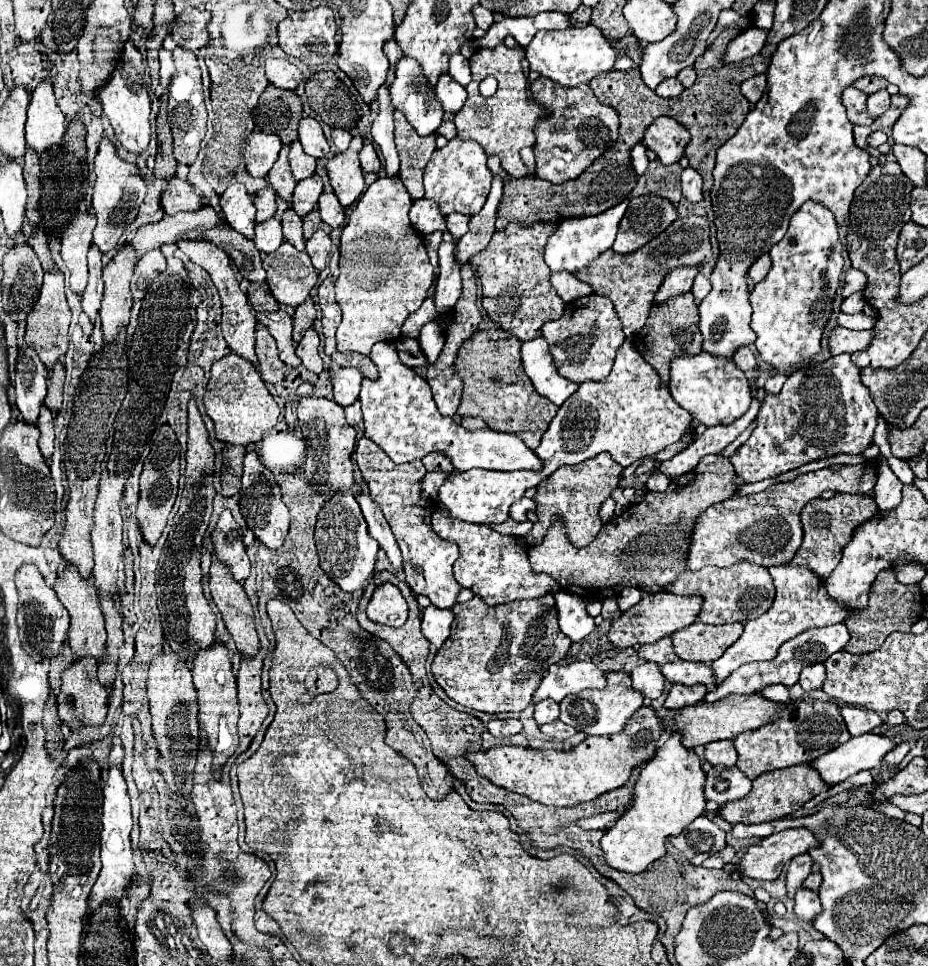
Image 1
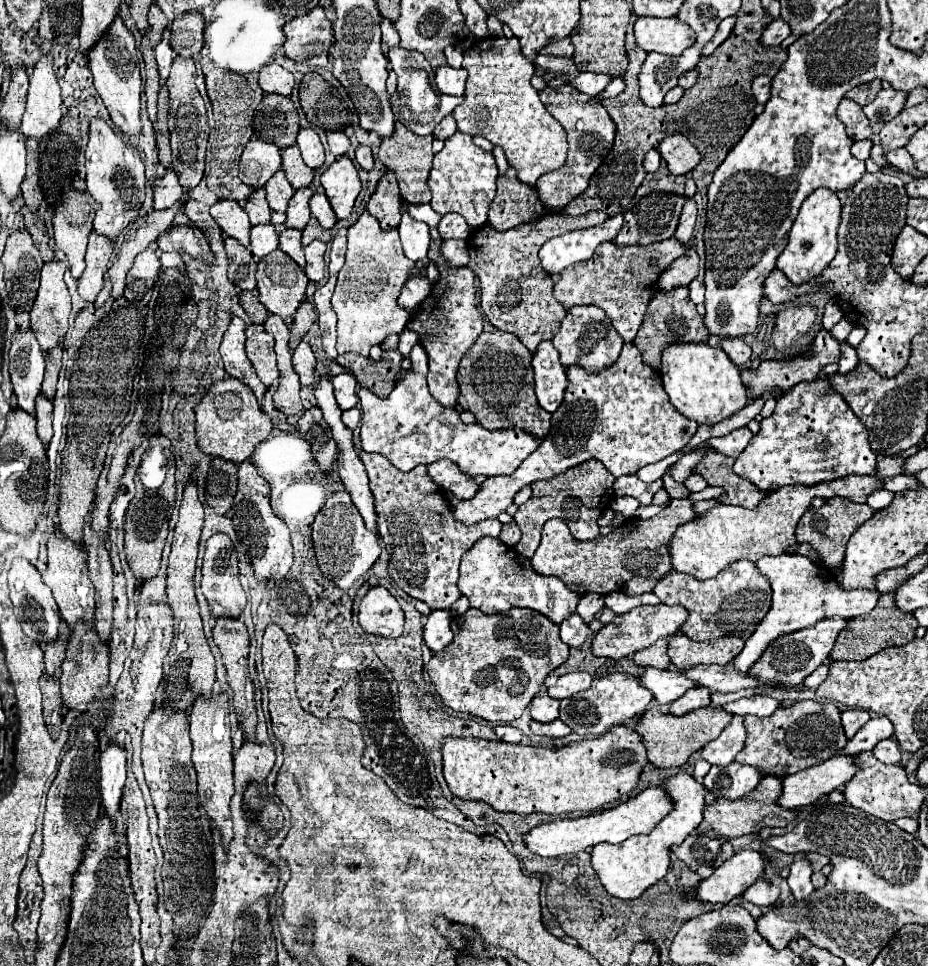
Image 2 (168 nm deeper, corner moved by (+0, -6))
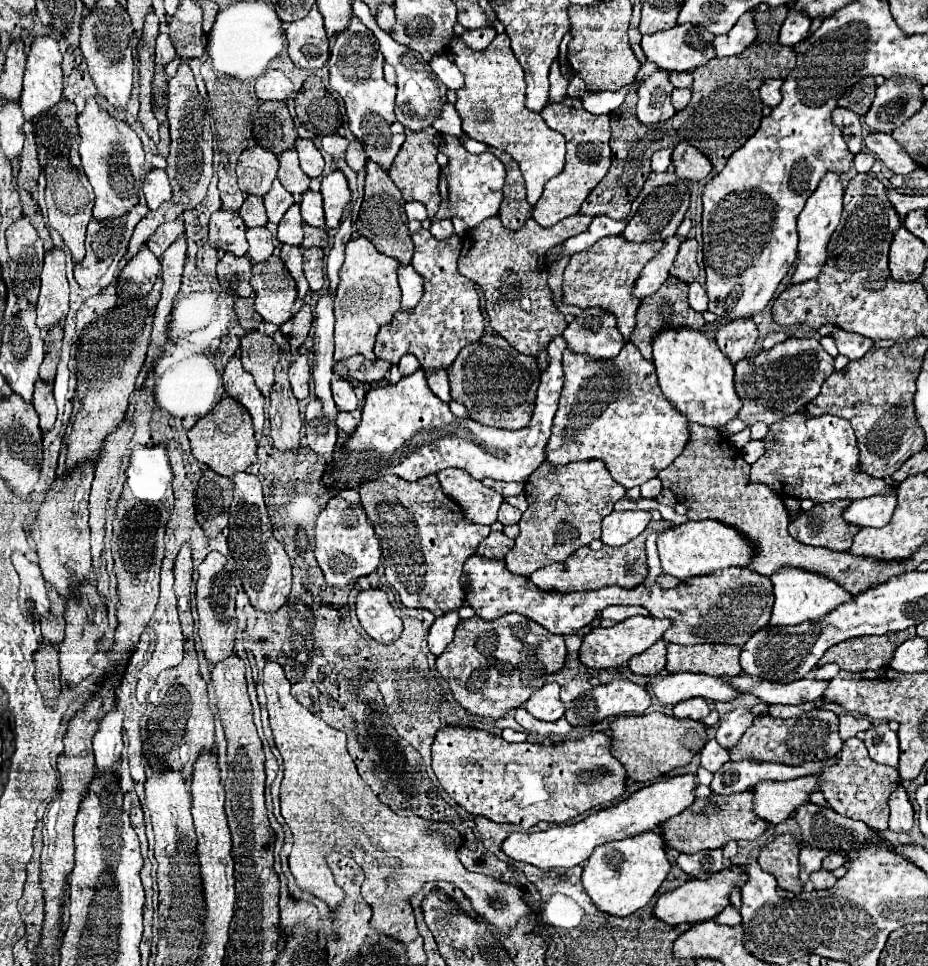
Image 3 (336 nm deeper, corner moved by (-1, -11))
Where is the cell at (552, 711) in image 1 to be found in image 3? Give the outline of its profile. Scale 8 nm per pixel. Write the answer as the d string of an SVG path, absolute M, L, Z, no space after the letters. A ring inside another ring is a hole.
M554 680L546 682L540 690L536 690L536 694L532 694L532 698L528 698L524 708L538 720L556 722L558 718L562 718L562 714L566 710L558 698L558 690L560 690L558 682L554 682Z

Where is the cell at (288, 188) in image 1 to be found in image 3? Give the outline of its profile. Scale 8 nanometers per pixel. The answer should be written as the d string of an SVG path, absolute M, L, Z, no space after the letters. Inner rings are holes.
M276 178L272 188L270 188L270 192L264 196L264 206L266 206L266 212L268 212L268 220L278 224L292 204L294 204L292 194Z

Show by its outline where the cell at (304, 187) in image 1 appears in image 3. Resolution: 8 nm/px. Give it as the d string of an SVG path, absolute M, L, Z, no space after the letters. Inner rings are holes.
M292 204L288 208L288 212L284 214L284 218L278 224L278 240L282 244L292 244L292 246L300 246L304 232L302 232L304 220L300 216L300 206Z

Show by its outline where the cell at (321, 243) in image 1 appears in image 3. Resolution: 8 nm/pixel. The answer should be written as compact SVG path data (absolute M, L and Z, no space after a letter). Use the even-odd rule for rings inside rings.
M308 248L304 250L304 274L310 282L310 290L320 292L324 288L324 250Z

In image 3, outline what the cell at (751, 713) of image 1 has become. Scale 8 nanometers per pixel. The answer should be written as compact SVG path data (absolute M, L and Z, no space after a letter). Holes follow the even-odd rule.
M650 712L644 716L620 716L610 722L612 728L612 752L624 764L628 778L638 782L654 782L674 768L686 766L694 754L706 744L708 726L700 720L678 720L664 712Z

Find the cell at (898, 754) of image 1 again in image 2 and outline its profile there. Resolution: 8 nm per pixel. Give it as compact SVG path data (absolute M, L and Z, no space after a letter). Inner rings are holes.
M883 739L883 741L879 741L879 743L873 747L873 755L875 755L879 761L887 763L887 765L901 761L901 751L899 751L899 745L897 745L895 739Z

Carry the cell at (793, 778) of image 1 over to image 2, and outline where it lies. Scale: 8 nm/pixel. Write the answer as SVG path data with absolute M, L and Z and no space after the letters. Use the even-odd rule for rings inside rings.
M767 775L761 779L761 783L755 787L755 791L751 791L743 799L731 801L731 799L717 797L711 805L705 805L703 821L697 827L697 831L711 839L731 839L731 837L741 837L741 835L749 835L749 833L759 833L769 827L785 827L797 817L797 811L781 809L775 801L775 799L779 799L779 795L781 795L781 779Z

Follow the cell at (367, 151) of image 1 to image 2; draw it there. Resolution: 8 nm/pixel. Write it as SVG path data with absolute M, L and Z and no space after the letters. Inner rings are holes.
M359 145L357 151L355 151L355 161L359 163L361 169L369 171L373 167L373 155L371 155L371 149L367 145Z

